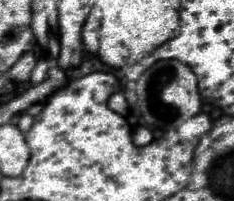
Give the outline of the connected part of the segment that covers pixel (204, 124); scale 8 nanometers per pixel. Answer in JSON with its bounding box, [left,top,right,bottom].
[177,114,211,140]

